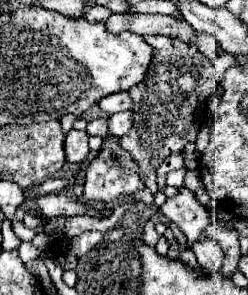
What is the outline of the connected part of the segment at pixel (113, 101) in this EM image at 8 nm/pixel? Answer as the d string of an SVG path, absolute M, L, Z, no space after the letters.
M124 91L124 93L116 93L116 95L108 95L108 97L100 99L98 107L106 115L112 115L112 113L120 113L120 111L130 111L132 101L130 101L130 95Z

